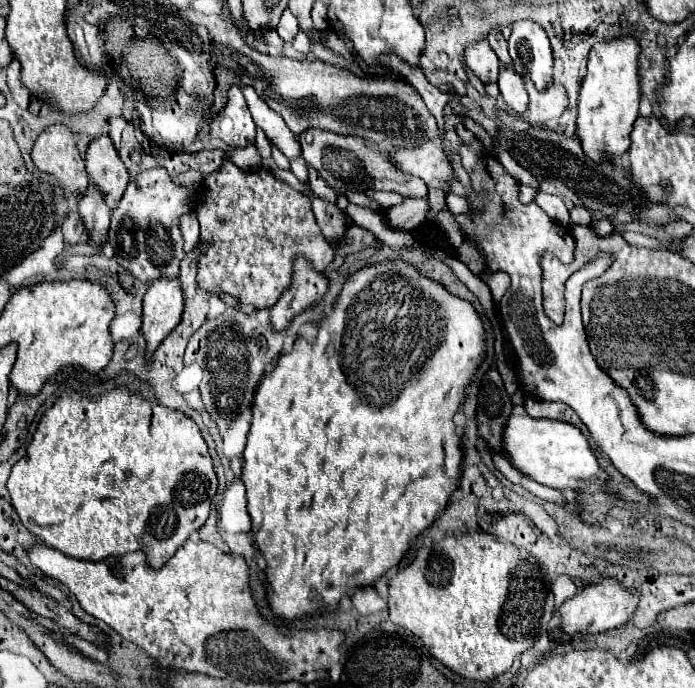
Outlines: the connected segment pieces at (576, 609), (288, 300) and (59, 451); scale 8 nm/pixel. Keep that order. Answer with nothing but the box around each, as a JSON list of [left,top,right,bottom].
[[559,577,641,637],[271,255,329,329],[7,387,219,567]]

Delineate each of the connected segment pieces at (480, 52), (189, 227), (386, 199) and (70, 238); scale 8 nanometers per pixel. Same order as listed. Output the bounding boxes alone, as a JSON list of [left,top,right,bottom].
[[465,39,499,83],[180,211,200,251],[365,191,403,209],[61,211,85,245]]

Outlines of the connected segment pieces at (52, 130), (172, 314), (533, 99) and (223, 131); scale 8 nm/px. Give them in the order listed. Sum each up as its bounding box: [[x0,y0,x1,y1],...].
[[31,125,89,197],[141,279,183,353],[523,79,569,127],[211,85,255,149]]

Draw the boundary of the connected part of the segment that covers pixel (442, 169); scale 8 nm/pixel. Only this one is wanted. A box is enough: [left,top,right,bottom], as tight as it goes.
[391,141,455,187]

